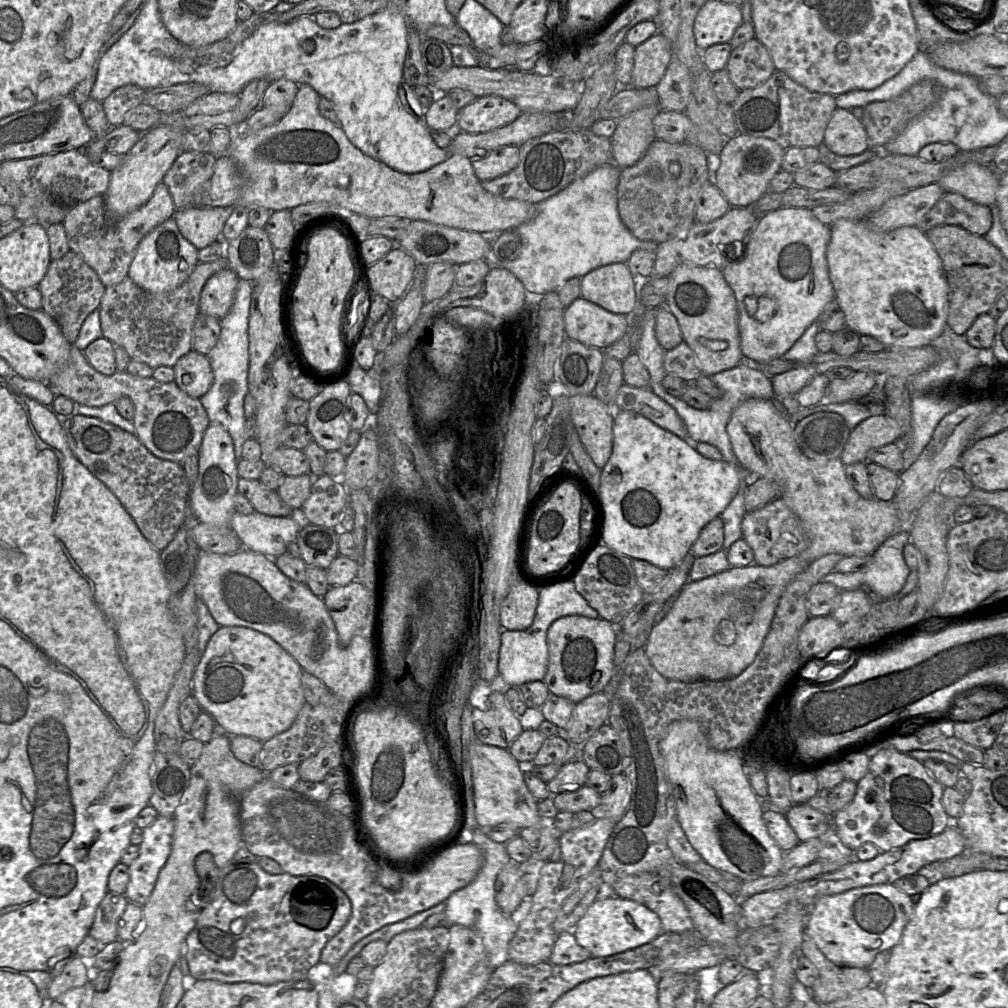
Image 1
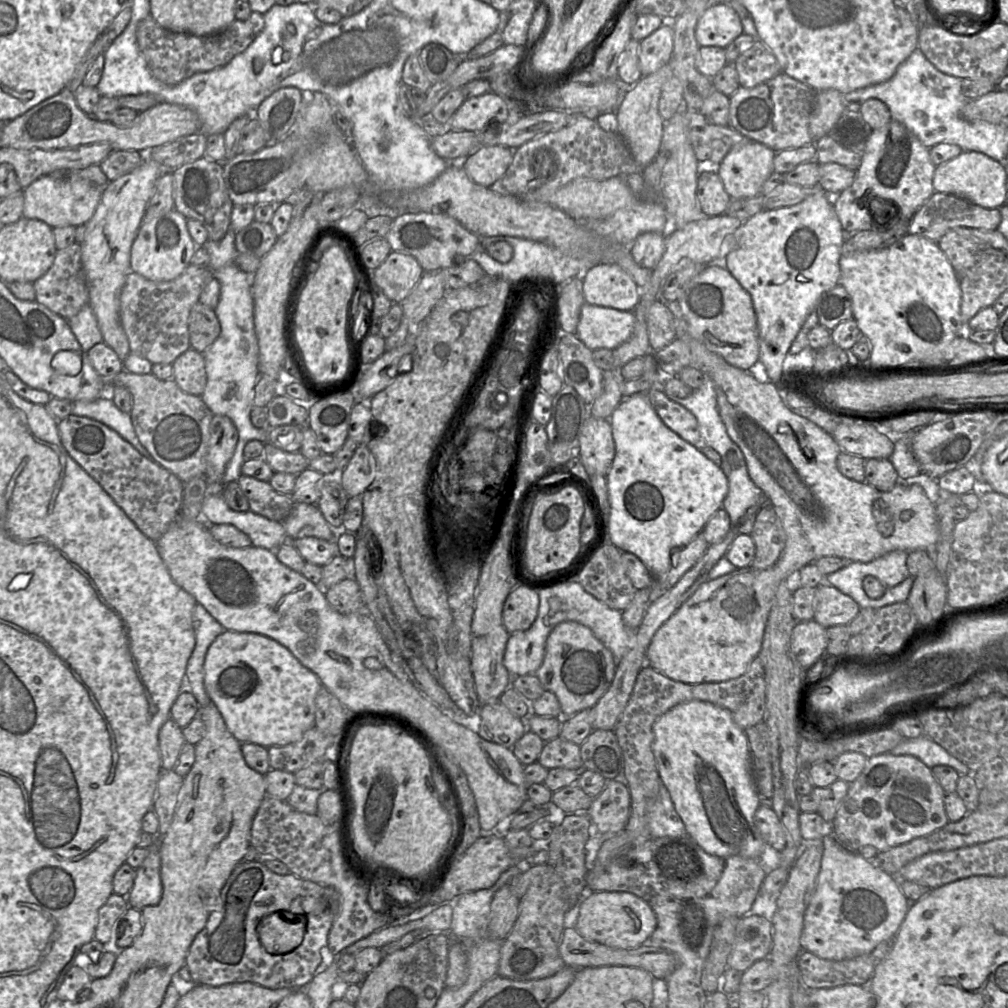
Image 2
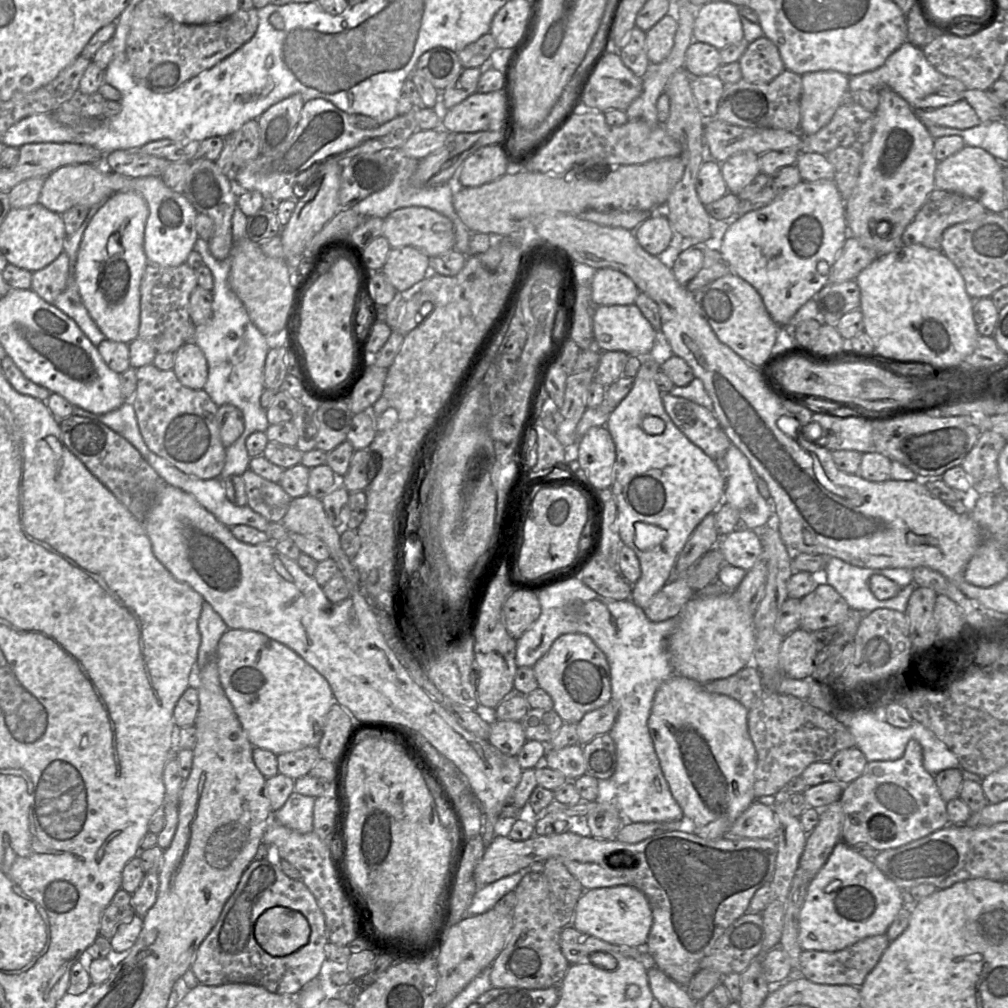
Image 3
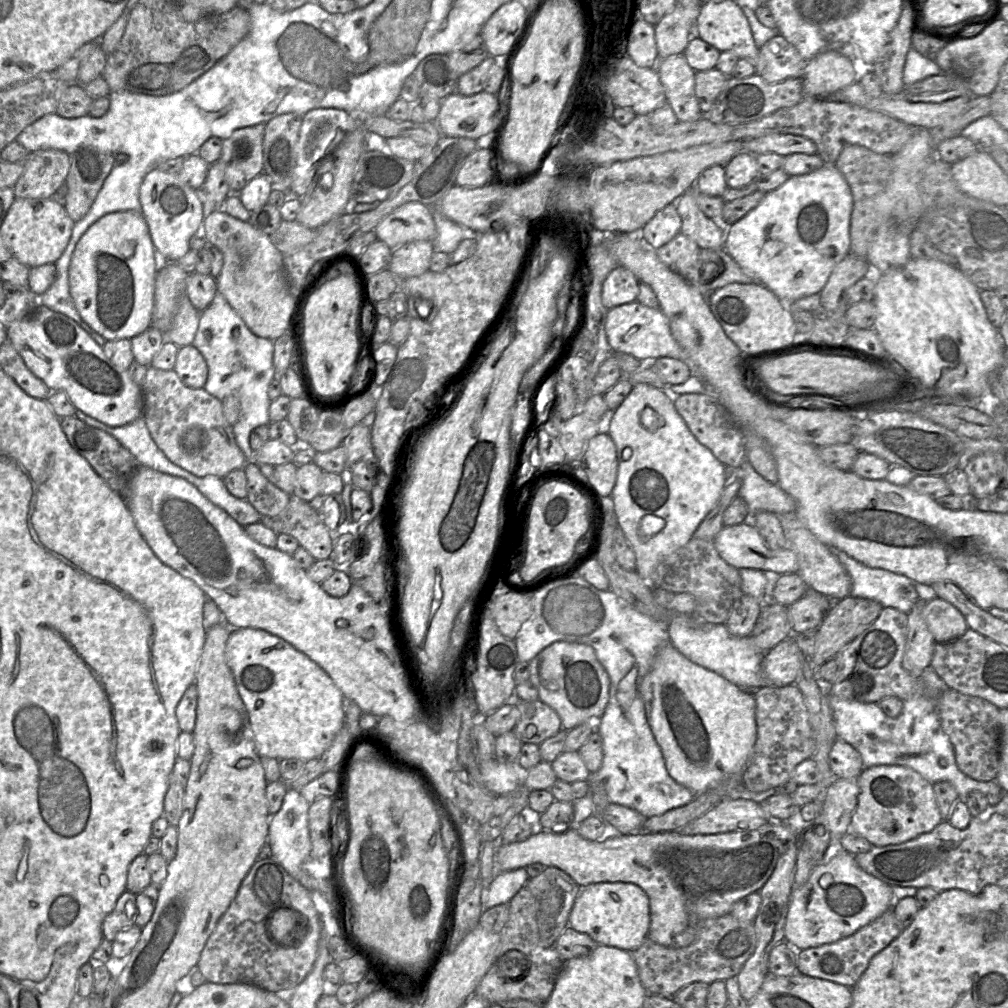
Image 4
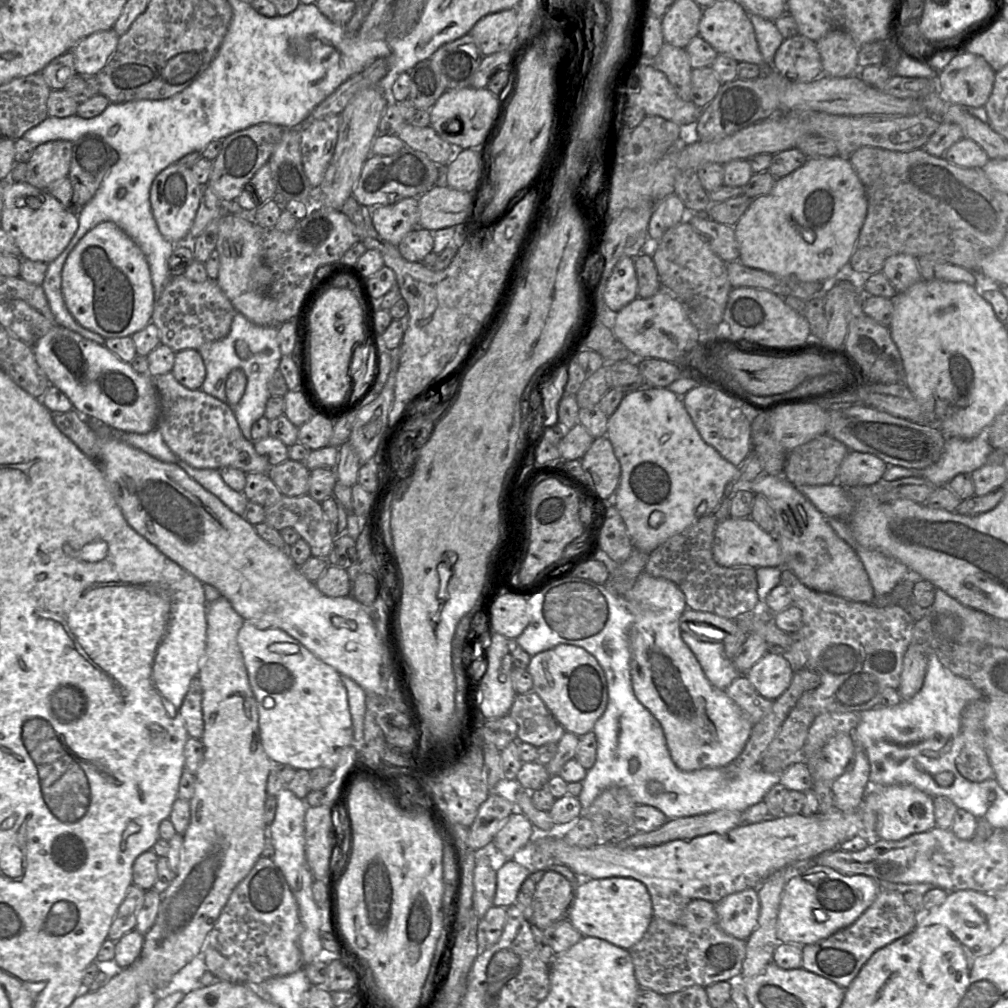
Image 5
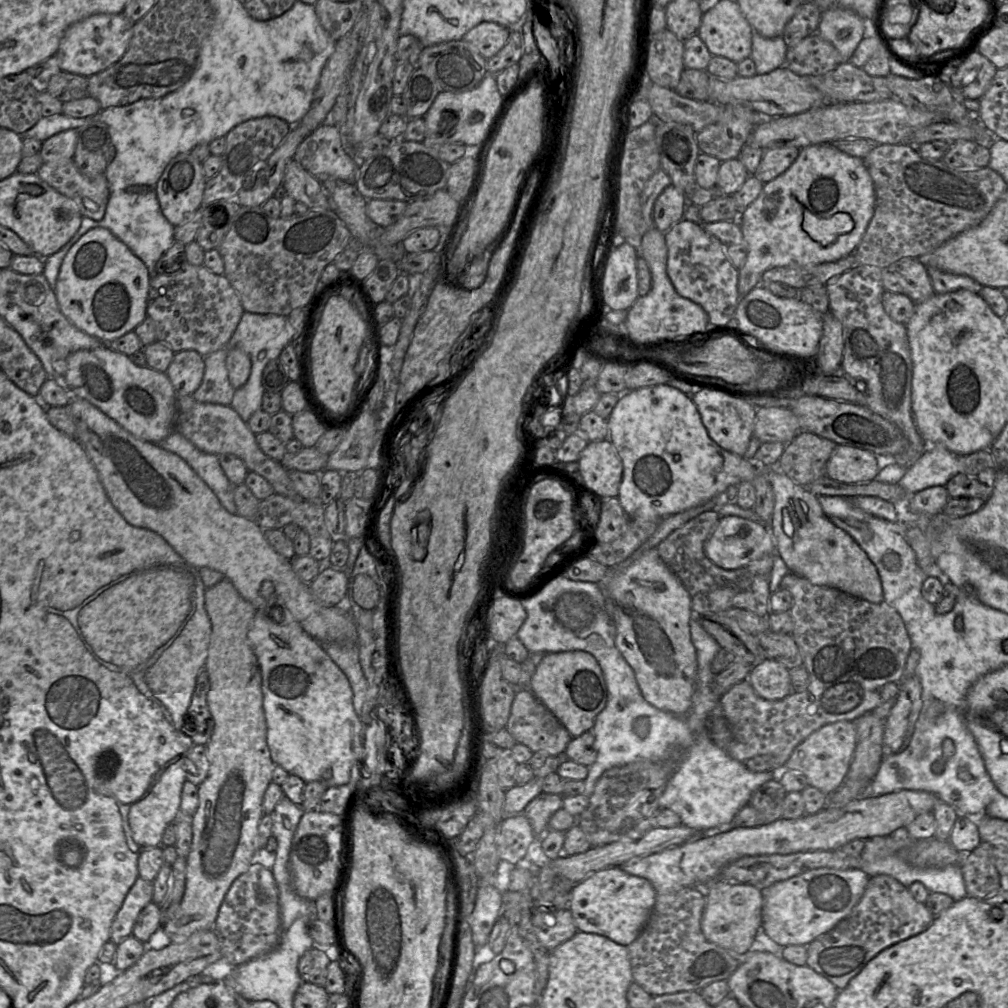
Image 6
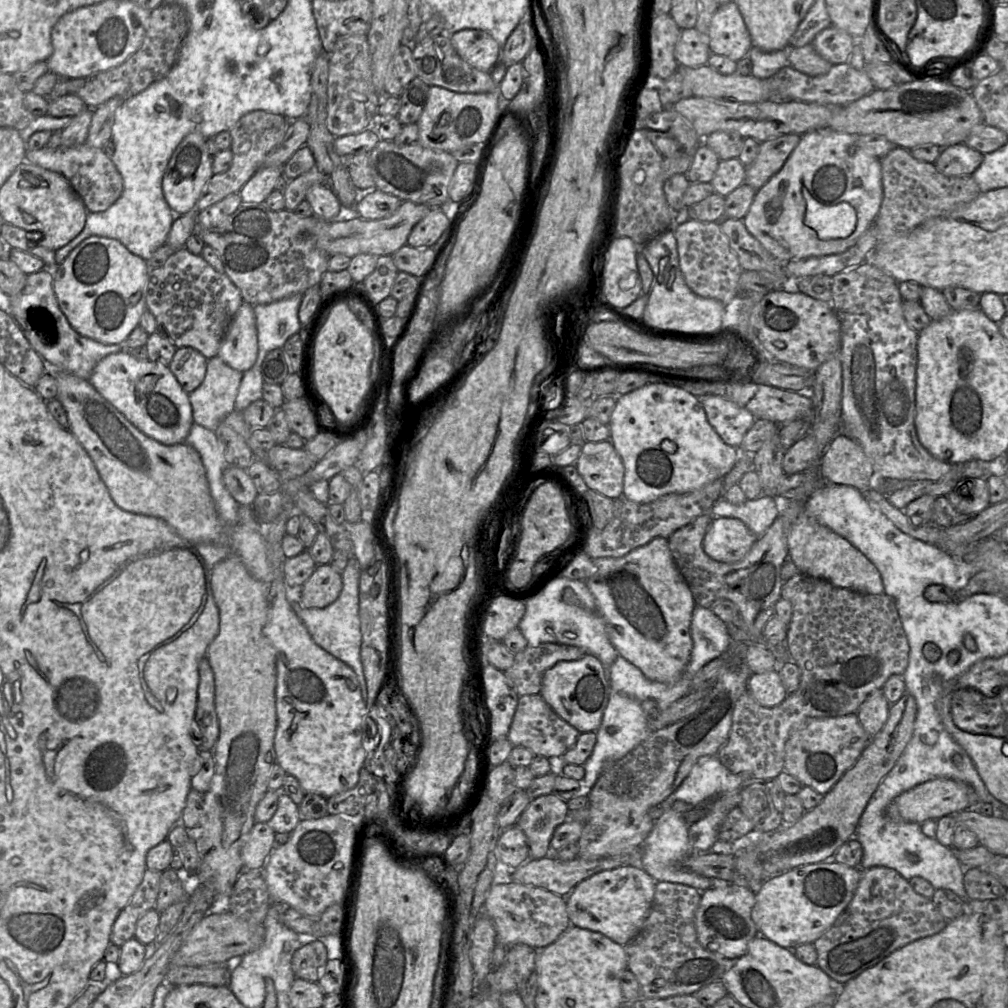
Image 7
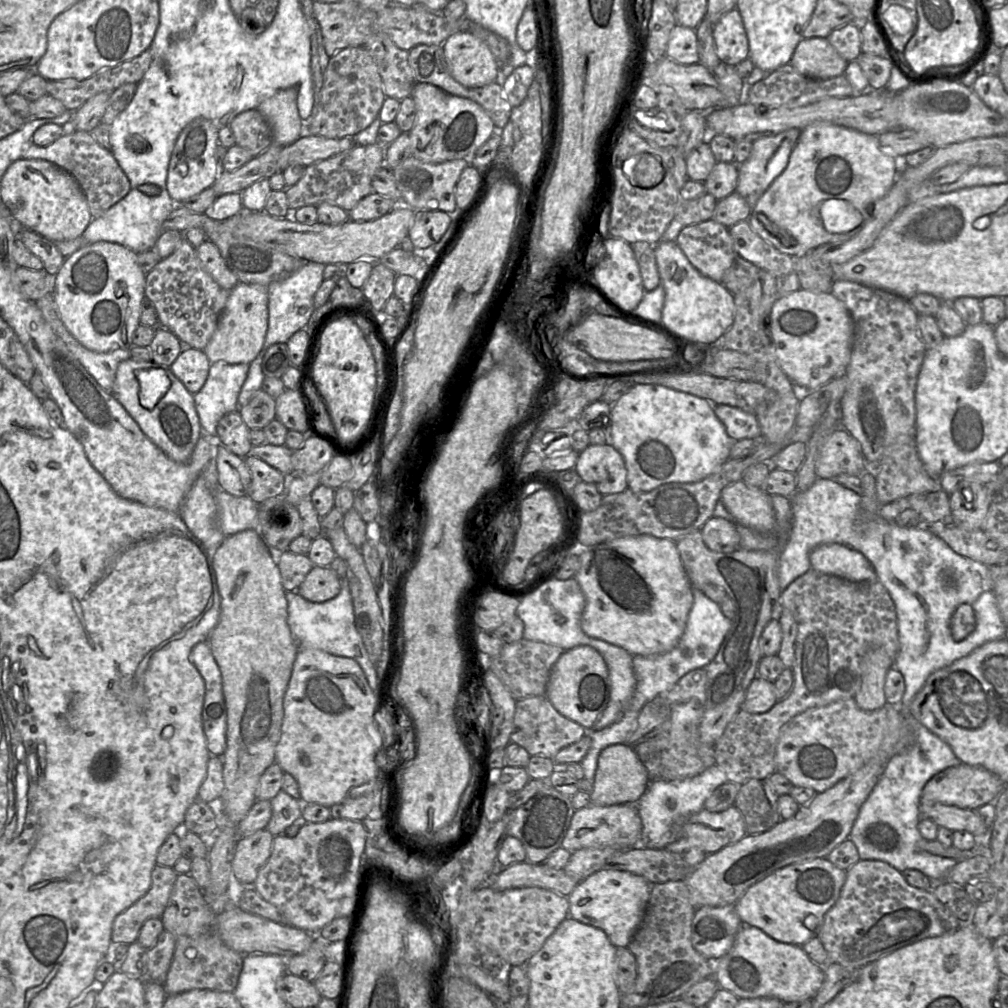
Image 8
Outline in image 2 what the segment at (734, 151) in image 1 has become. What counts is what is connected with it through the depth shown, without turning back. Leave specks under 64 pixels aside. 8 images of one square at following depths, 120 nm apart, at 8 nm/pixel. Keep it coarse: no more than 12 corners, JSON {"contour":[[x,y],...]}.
{"contour":[[753,140],[734,146],[717,172],[730,198],[759,195],[775,154]]}

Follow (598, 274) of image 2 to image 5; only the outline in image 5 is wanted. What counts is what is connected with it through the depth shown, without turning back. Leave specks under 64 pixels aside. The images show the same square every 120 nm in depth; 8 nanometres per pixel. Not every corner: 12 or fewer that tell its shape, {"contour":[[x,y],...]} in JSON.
{"contour":[[622,257],[604,289],[604,301],[620,311],[638,297],[634,258]]}

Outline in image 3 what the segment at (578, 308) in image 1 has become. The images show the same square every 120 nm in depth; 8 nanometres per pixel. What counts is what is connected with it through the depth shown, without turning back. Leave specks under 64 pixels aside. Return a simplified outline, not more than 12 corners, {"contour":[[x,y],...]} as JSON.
{"contour":[[636,304],[596,307],[595,346],[647,356],[657,331]]}

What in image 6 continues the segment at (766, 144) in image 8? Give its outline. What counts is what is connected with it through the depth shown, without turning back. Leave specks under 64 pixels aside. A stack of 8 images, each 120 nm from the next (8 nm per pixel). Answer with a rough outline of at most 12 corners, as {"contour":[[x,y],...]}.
{"contour":[[763,149],[753,175],[764,184],[784,173],[801,149]]}

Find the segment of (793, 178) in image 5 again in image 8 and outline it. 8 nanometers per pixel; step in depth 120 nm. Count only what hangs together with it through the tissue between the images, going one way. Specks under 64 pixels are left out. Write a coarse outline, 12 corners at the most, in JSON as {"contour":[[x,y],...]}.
{"contour":[[802,130],[748,222],[791,257],[839,246],[902,172],[878,135]]}

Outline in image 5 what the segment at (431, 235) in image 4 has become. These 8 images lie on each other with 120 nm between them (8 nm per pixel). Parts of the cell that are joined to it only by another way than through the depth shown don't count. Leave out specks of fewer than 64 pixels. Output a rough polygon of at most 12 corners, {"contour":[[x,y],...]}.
{"contour":[[418,197],[371,209],[380,236],[398,246],[418,227]]}

